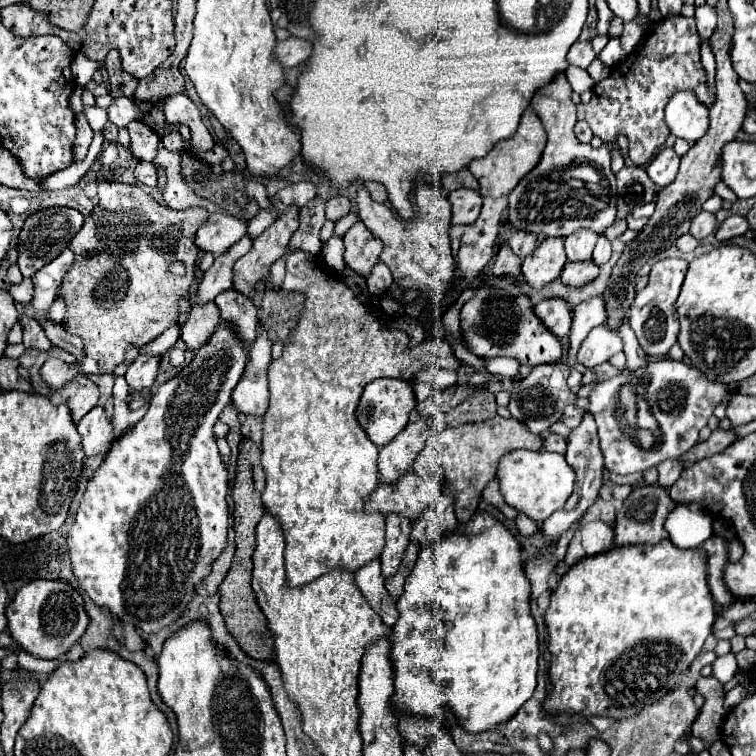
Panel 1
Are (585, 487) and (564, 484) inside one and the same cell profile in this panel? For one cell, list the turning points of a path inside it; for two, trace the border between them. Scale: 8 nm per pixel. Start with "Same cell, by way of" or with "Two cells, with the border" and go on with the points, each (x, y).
Two cells, with the border (543, 524), (548, 517), (551, 517), (556, 511), (562, 510), (562, 507), (565, 507), (566, 501), (574, 492), (576, 472), (566, 461), (565, 454)

